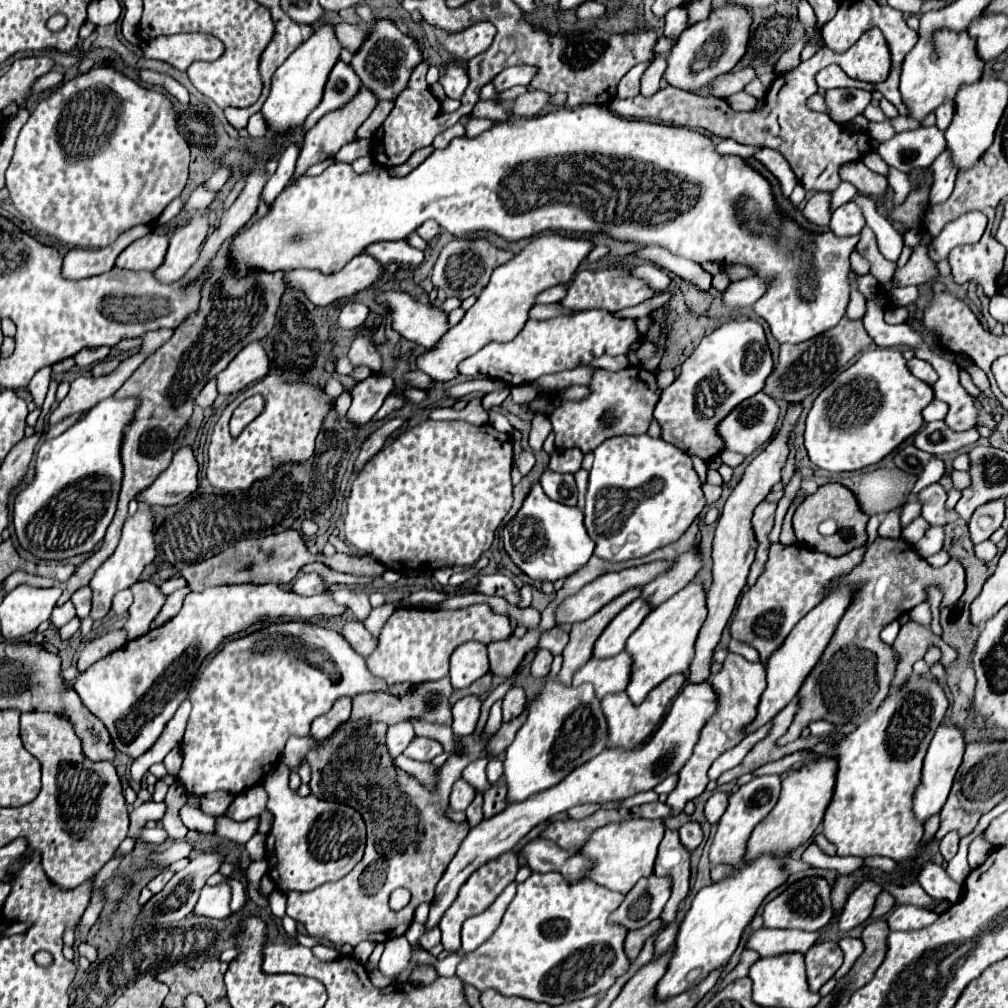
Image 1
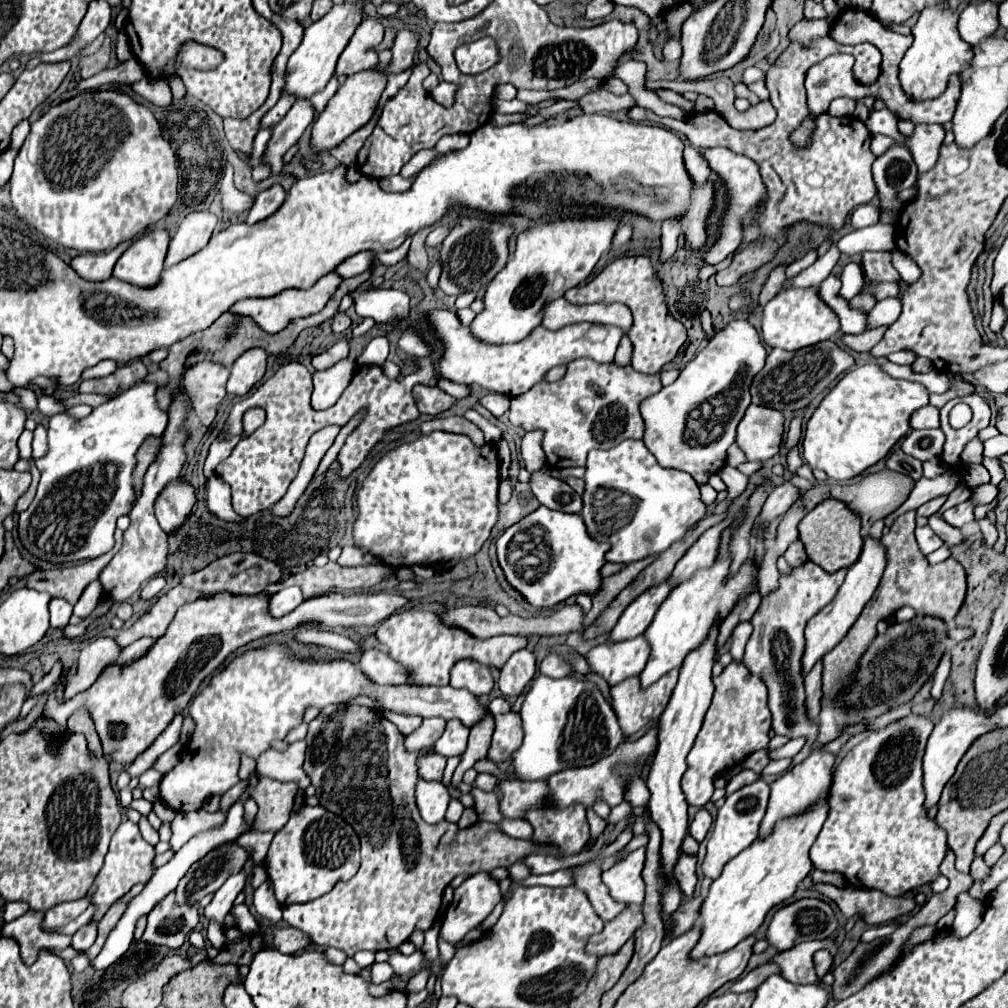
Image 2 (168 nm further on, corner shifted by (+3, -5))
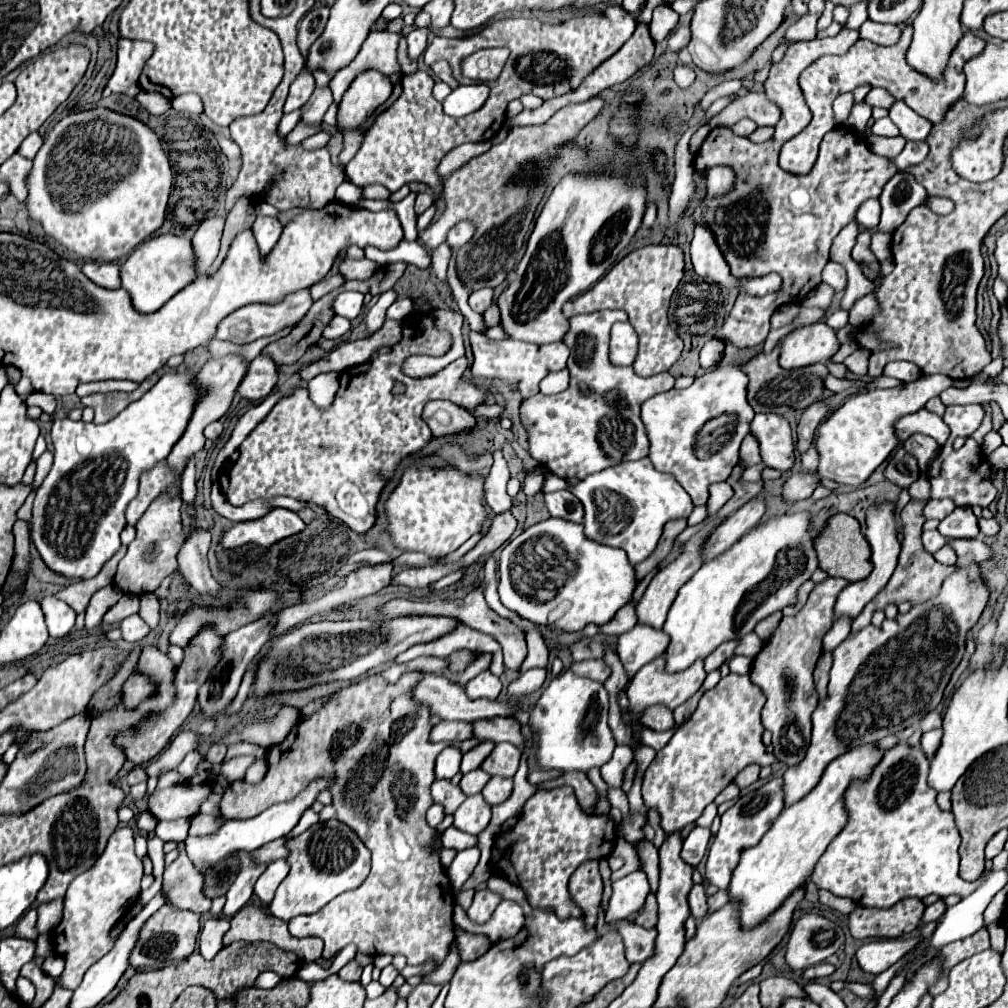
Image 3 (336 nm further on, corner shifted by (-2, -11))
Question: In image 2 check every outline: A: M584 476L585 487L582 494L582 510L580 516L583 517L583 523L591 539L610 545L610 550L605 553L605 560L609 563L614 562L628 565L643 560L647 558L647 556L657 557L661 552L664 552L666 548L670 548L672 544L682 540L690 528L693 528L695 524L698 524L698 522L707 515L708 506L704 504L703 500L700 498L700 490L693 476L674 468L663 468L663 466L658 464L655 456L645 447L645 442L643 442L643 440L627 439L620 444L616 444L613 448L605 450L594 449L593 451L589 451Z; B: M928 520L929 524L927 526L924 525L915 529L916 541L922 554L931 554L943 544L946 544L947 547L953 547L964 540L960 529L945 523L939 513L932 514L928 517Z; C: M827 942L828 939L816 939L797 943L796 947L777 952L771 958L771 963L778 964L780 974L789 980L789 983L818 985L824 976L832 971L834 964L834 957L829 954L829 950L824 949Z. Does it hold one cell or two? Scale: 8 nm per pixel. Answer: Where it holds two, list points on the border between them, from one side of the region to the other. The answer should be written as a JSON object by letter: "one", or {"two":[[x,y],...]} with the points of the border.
{"A":"one","B":{"two":[[928,524],[928,527],[944,543]]},"C":{"two":[[823,949],[821,948],[812,957],[814,972],[819,982]]}}

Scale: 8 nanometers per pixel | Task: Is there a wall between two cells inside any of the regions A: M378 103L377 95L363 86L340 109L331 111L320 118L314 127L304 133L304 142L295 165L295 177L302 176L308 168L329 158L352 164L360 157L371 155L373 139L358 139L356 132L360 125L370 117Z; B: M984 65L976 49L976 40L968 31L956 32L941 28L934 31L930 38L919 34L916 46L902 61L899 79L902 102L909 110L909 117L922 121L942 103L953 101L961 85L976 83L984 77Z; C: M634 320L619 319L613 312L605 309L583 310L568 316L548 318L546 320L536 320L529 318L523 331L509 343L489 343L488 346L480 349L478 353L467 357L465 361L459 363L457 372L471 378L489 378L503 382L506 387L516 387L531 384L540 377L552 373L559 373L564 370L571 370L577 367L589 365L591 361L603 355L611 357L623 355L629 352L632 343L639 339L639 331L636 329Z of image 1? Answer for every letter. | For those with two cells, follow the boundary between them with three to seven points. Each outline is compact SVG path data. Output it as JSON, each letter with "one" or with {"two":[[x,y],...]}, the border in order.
{"A":{"two":[[357,138],[344,144],[333,157]]},"B":"one","C":"one"}

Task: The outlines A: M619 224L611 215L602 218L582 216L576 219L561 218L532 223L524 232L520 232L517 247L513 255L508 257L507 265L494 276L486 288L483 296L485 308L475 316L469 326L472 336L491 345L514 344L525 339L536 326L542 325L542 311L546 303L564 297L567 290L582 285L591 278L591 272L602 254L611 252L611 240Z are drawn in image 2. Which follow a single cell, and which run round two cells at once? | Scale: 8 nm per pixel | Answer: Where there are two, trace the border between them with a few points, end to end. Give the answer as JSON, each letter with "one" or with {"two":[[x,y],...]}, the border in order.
{"A":"one"}

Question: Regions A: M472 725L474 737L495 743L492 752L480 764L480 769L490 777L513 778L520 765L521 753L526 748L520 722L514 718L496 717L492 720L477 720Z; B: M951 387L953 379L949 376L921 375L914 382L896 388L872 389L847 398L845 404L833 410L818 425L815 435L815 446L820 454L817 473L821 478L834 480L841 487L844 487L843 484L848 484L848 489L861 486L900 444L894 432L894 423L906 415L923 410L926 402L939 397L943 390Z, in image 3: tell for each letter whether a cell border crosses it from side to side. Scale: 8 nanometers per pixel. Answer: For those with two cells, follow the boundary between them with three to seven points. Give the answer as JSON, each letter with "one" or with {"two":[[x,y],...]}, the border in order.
{"A":{"two":[[495,744],[506,741],[511,743],[520,753]]},"B":"one"}

